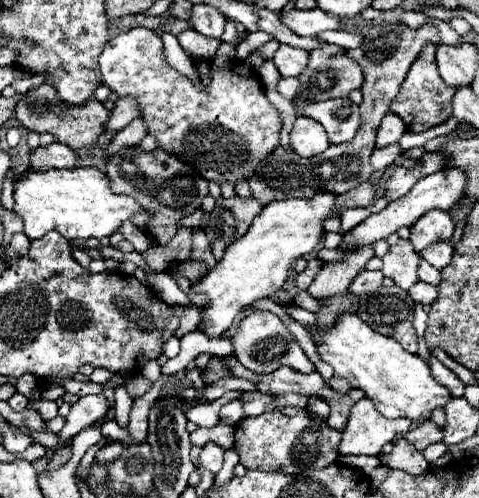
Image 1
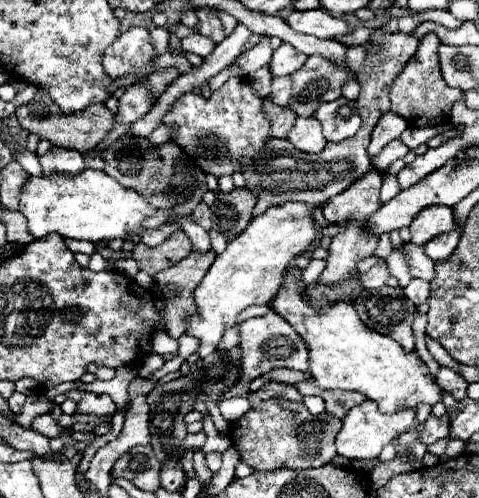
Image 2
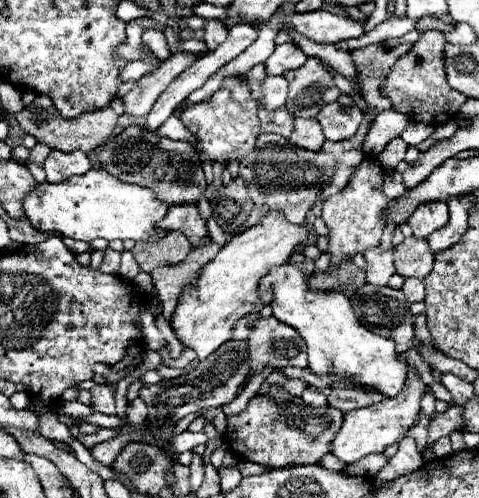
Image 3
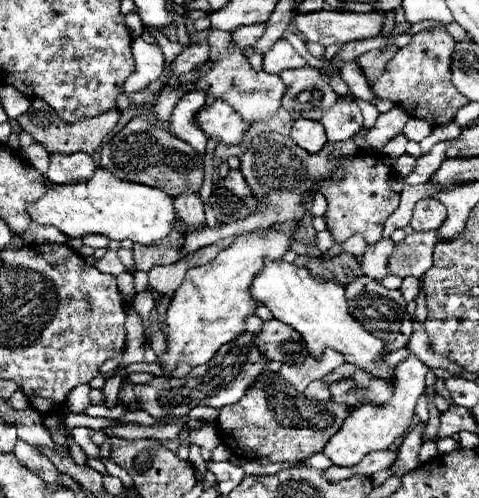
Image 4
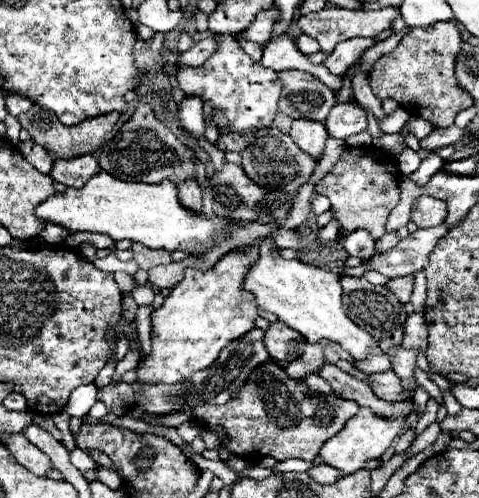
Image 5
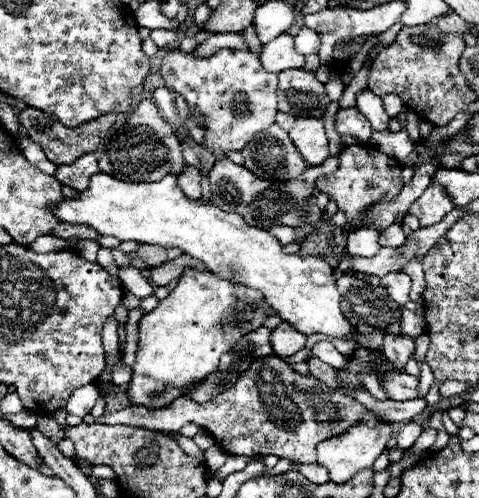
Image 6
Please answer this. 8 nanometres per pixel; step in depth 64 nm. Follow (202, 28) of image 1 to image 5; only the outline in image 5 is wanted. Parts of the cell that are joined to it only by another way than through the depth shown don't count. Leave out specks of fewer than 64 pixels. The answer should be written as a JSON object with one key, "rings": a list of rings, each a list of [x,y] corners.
{"rings":[[[220,36],[220,48],[210,60],[206,60],[202,66],[176,66],[174,76],[186,96],[198,96],[204,104],[210,104],[212,110],[222,110],[226,114],[228,128],[220,136],[246,136],[256,128],[266,128],[276,118],[282,90],[276,72],[254,62],[240,48],[234,36]]]}

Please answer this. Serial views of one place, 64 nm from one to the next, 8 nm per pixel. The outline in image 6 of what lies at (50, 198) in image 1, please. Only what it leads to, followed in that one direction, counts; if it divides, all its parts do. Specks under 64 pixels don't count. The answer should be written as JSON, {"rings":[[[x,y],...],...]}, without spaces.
{"rings":[[[98,172],[92,176],[90,186],[80,194],[80,198],[64,200],[54,208],[54,214],[62,222],[70,224],[88,224],[90,228],[98,230],[104,236],[116,236],[120,240],[136,240],[142,244],[158,244],[164,248],[180,248],[186,254],[192,254],[194,258],[202,260],[210,272],[214,272],[220,278],[228,278],[240,284],[250,284],[252,288],[264,292],[264,298],[268,304],[294,328],[298,328],[304,334],[322,332],[328,336],[348,336],[352,332],[352,326],[344,318],[340,310],[340,292],[336,288],[336,280],[332,278],[330,264],[320,256],[300,256],[300,254],[286,254],[282,244],[276,236],[272,236],[268,230],[260,230],[250,226],[240,214],[236,212],[224,212],[220,210],[214,200],[192,200],[188,198],[182,188],[178,188],[176,176],[168,174],[158,182],[122,182],[118,178],[112,178],[104,172]]]}

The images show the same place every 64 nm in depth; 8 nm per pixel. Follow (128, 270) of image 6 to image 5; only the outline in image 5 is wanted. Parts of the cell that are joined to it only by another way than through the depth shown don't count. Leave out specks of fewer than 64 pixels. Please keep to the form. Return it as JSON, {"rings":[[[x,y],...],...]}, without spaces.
{"rings":[[[146,282],[146,284],[134,284],[132,296],[134,296],[134,300],[138,302],[138,306],[142,306],[142,304],[152,304],[156,292],[154,292],[154,288]]]}

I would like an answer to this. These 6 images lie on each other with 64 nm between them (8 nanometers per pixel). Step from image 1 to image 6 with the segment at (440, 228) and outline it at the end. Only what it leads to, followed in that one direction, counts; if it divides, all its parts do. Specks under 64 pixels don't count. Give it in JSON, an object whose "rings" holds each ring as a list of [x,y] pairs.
{"rings":[[[432,182],[424,190],[424,194],[410,206],[410,214],[414,214],[420,220],[420,226],[432,226],[440,222],[452,208],[454,208],[454,202],[448,196],[446,188]]]}

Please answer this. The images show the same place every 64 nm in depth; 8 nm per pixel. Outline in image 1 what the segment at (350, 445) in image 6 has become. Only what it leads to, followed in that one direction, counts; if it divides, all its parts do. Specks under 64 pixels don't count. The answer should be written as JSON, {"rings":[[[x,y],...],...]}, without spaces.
{"rings":[[[366,397],[352,406],[338,450],[348,456],[376,456],[384,444],[394,442],[398,434],[406,434],[410,430],[412,422],[408,418],[388,419],[380,416],[373,402]]]}

